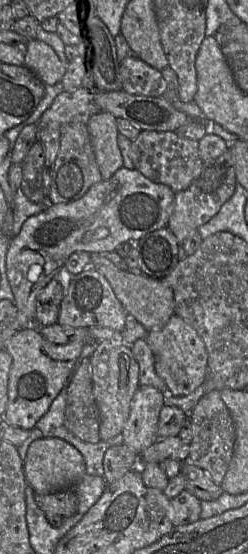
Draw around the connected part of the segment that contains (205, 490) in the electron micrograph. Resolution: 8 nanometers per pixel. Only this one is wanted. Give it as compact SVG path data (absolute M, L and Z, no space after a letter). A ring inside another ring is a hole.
M187 459L182 463L181 473L185 480L185 489L200 501L216 500L224 491L201 468Z

